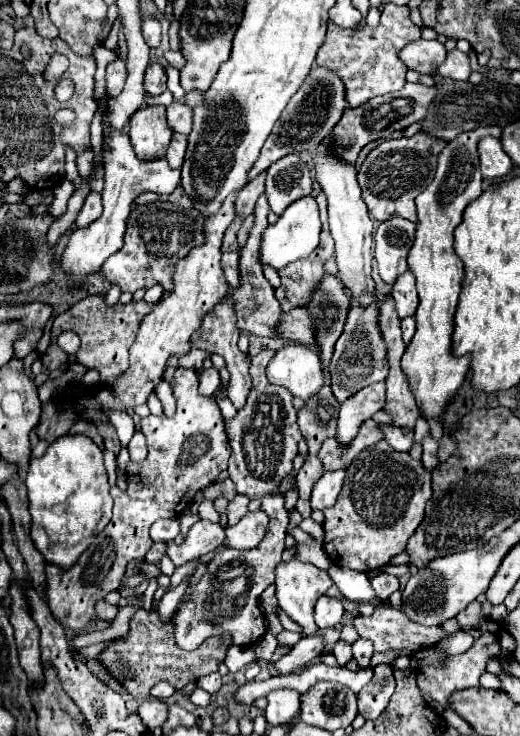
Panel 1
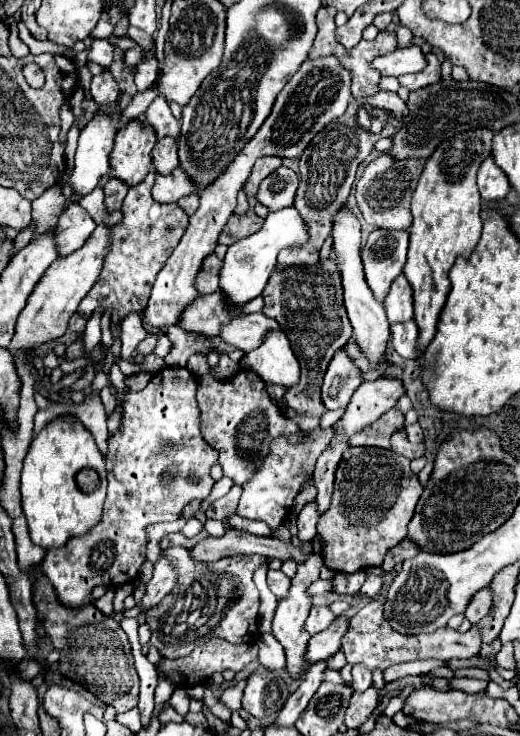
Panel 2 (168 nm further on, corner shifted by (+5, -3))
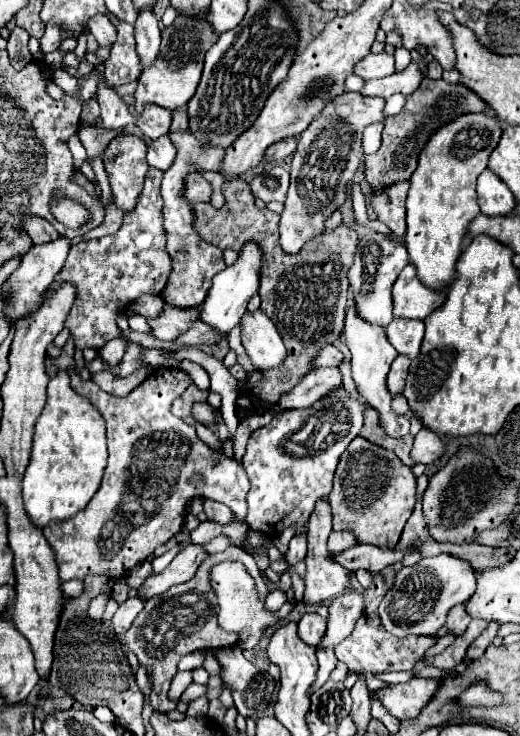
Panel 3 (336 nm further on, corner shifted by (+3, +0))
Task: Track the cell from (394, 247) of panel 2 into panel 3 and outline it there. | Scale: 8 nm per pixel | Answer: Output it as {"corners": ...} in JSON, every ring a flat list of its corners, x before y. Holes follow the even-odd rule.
{"corners":[[372,232,360,238,356,258,352,268,348,270,350,280,350,292,354,294,358,314,378,326,388,326,392,316,392,284,402,272,402,268,408,264,408,250,402,240,398,240,392,232]]}

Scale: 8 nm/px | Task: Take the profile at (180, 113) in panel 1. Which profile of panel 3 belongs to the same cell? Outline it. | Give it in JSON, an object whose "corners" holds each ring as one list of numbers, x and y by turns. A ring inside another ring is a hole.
{"corners":[[146,104,140,114,136,114,136,126,146,140,158,140,162,134,170,132,172,112,158,108,158,104]]}

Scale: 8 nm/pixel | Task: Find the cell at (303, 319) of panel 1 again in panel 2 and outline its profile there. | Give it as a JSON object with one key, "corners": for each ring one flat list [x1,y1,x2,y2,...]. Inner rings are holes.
{"corners":[[238,313,232,321,220,327,218,337,228,345,248,353,252,351,252,347,260,345,264,331,270,331,270,329,280,329,280,327,276,327,276,321,268,319,264,313,250,313,250,315]]}

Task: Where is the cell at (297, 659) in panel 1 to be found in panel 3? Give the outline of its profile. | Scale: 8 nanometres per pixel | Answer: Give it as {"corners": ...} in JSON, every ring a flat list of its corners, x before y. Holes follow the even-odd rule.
{"corners":[[346,590,344,594,336,596,330,604,330,616,328,616,328,630,322,638,320,646,324,648,336,648,340,640,350,636,354,630,356,620,364,612,364,600,360,594]]}

